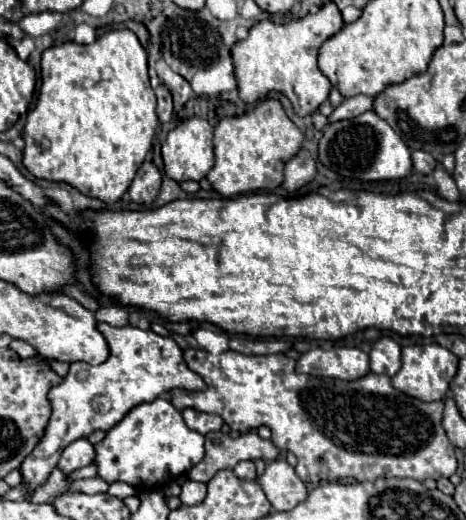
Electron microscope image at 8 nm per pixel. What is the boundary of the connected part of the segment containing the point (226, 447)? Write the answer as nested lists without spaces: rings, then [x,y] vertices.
[[[256,431],[244,433],[236,439],[224,433],[208,433],[206,435],[206,455],[202,459],[202,471],[200,475],[200,463],[194,465],[188,473],[188,479],[208,483],[216,471],[220,469],[232,469],[238,461],[244,459],[264,459],[274,461],[278,457],[278,449],[272,445],[272,441],[262,439]]]

